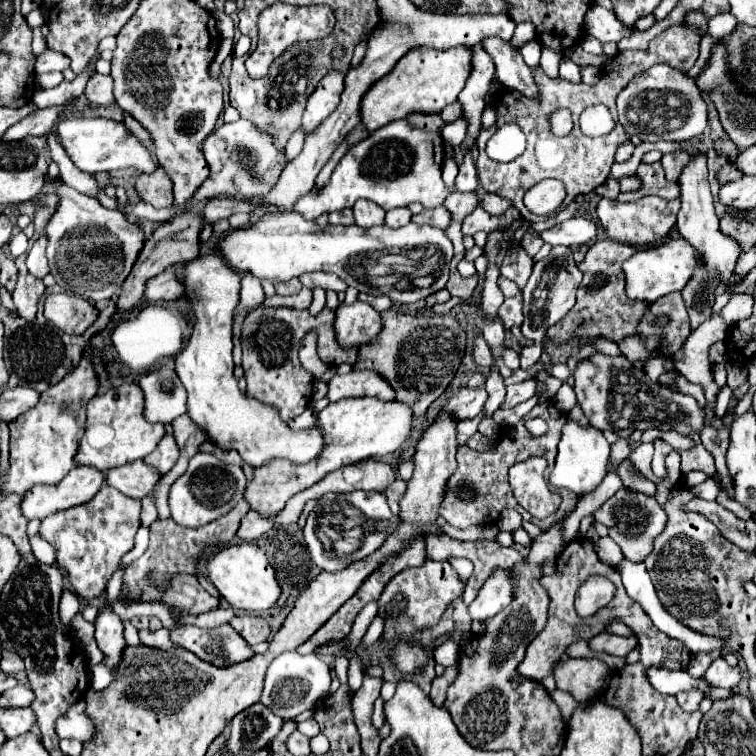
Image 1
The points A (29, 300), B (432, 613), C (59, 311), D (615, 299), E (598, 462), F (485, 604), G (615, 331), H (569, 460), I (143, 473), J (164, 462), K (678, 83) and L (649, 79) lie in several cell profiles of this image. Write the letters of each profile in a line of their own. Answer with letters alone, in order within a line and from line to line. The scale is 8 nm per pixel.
A
B
C
D G
E H
F
I
J
K L

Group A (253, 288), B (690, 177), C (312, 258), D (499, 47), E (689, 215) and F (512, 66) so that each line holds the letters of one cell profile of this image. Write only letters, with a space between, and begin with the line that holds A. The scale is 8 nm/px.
A
B E
C
D F

